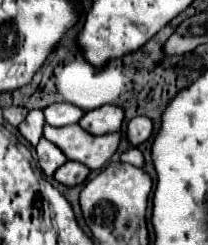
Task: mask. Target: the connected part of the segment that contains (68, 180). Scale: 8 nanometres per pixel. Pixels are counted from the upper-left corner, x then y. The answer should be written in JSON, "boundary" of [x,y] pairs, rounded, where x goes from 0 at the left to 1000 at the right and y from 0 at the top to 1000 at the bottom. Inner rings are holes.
{"boundary":[[[313,661],[293,686],[274,686],[274,702],[255,710],[255,727],[313,759],[370,759],[389,743],[409,743],[409,727],[428,718],[428,686],[380,669],[380,661]]]}

